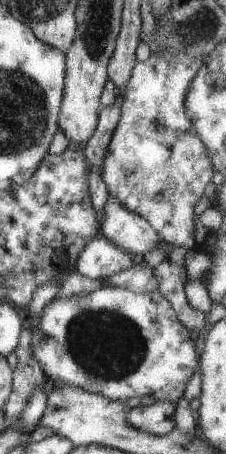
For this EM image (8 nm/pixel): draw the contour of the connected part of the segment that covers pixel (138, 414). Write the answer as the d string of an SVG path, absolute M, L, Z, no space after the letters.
M157 401L149 405L128 408L125 412L125 420L131 428L135 428L139 432L161 436L173 430L175 425L173 411L173 404Z

